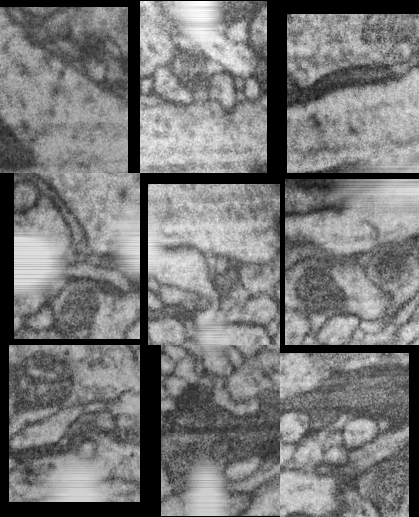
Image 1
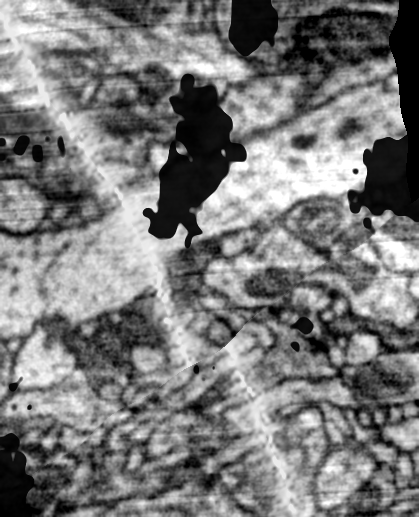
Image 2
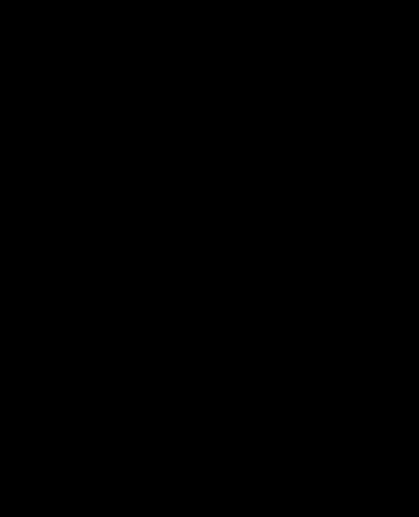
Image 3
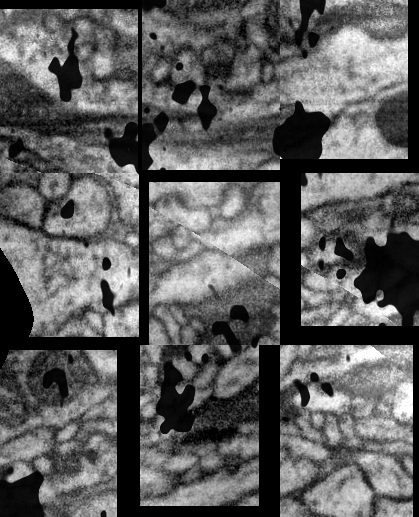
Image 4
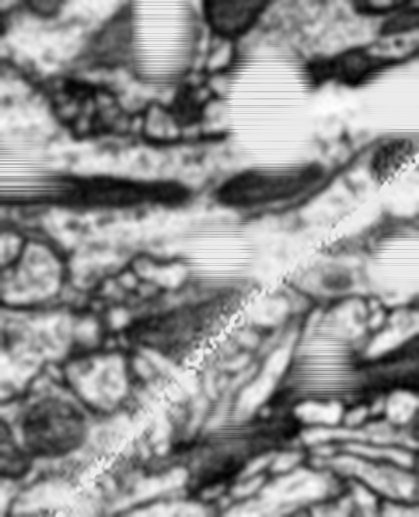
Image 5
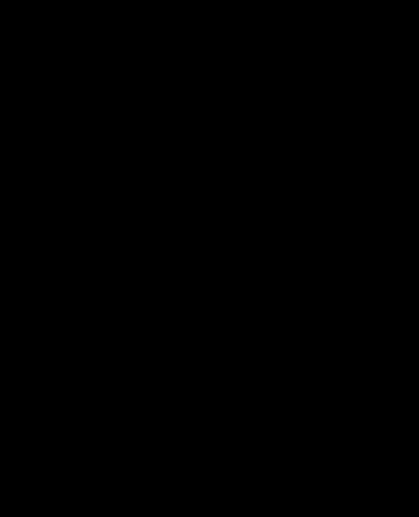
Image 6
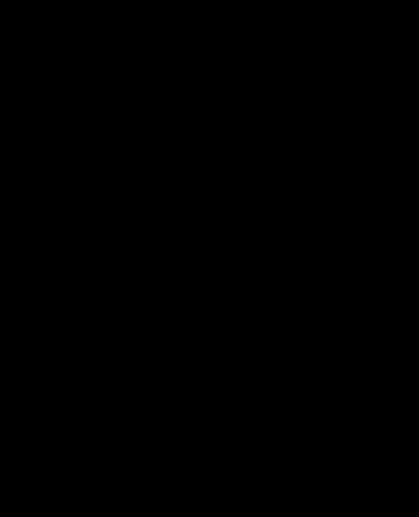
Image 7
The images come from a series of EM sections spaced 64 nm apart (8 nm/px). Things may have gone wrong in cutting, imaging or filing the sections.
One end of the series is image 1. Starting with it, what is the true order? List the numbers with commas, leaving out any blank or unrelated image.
1, 5, 4, 2

